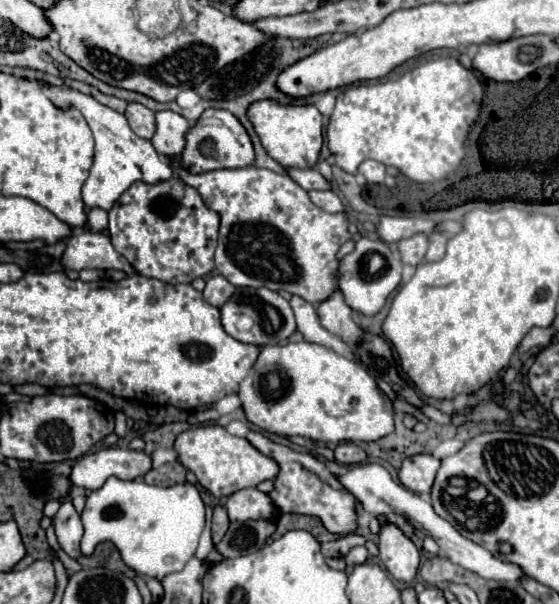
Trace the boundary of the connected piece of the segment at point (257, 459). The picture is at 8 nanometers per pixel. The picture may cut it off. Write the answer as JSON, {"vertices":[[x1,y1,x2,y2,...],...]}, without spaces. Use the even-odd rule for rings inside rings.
{"vertices":[[220,425,190,427,188,431,178,435,174,449,180,455,182,465,190,469,198,477,198,483,208,489,214,497,228,497,240,489,256,487,266,479,276,479,280,471,278,463,260,453,256,447,252,447,248,439,234,437]]}

